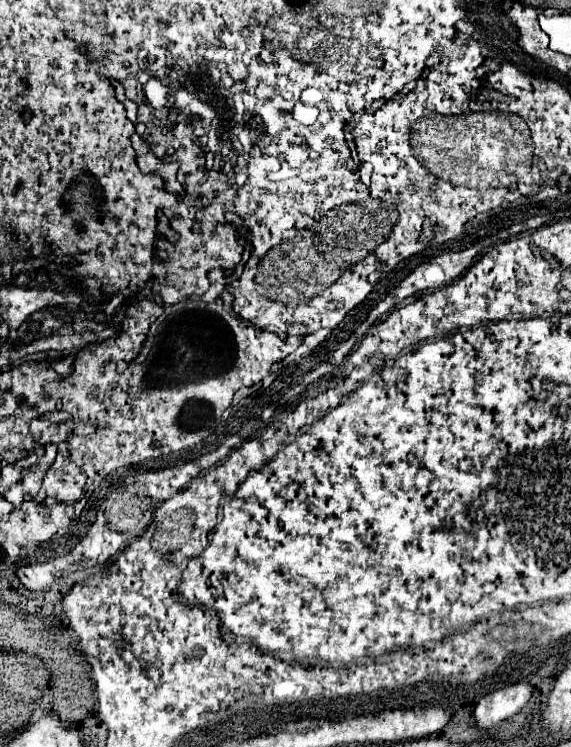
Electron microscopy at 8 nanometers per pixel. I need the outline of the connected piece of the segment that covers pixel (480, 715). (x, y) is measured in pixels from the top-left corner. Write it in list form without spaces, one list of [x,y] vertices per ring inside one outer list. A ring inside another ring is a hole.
[[[524,681],[506,685],[498,691],[488,693],[482,697],[474,709],[474,721],[478,731],[490,731],[504,723],[506,719],[512,719],[516,713],[522,711],[522,707],[530,701],[532,687]]]

